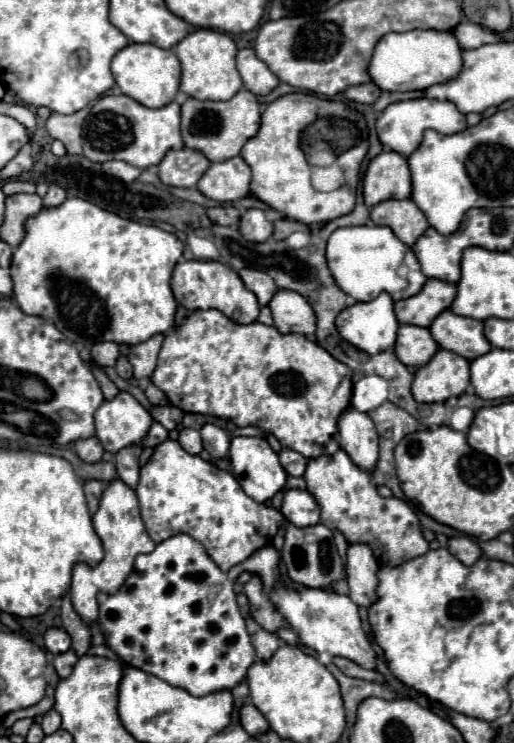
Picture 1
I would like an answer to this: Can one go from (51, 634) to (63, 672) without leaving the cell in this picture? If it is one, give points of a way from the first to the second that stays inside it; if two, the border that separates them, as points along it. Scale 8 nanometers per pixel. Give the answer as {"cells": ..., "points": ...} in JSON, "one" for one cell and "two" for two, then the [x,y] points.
{"cells":"two","points":[[52,656],[66,653],[66,651],[69,651],[71,648]]}

